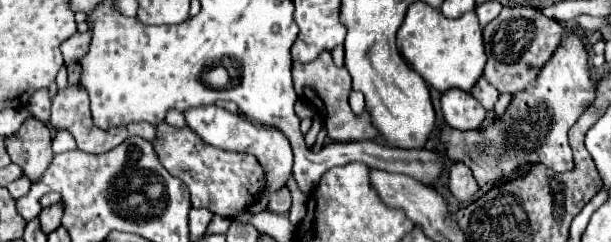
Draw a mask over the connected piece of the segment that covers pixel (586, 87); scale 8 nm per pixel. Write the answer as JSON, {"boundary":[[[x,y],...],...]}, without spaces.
{"boundary":[[[569,35],[545,63],[535,83],[519,91],[509,109],[495,119],[493,125],[475,131],[457,131],[445,125],[439,139],[451,161],[469,165],[479,187],[491,181],[507,181],[513,173],[531,163],[543,163],[553,171],[569,171],[573,169],[573,157],[567,143],[567,131],[593,99],[595,87],[589,77],[587,51],[579,37]]]}

